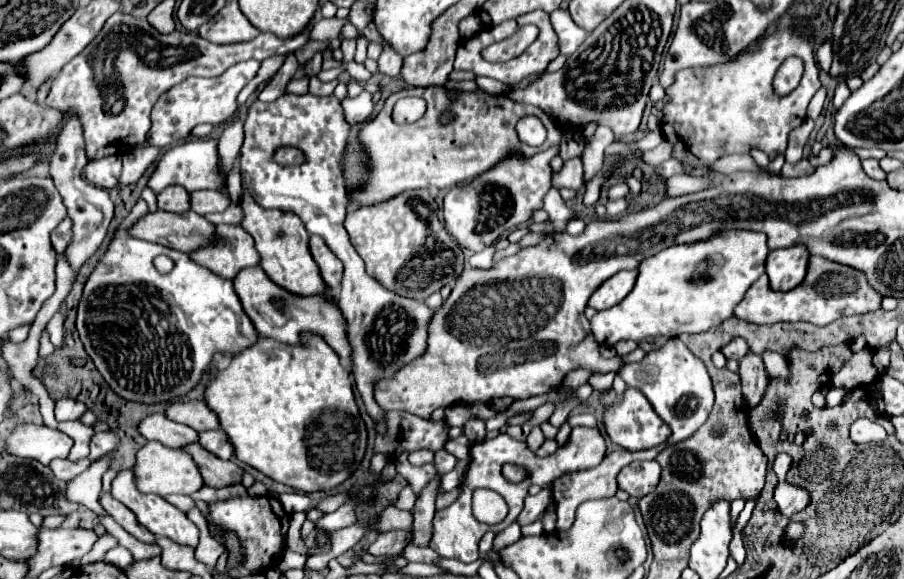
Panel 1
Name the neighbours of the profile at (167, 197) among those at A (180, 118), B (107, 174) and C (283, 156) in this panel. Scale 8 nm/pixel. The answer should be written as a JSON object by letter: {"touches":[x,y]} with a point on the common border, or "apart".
{"A":"apart","B":"apart","C":"apart"}

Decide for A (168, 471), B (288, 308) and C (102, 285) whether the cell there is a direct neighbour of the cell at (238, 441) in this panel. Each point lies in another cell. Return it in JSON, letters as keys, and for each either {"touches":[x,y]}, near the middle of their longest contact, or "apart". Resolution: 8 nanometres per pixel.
{"A":"apart","B":{"touches":[329,346]},"C":{"touches":[246,349]}}

